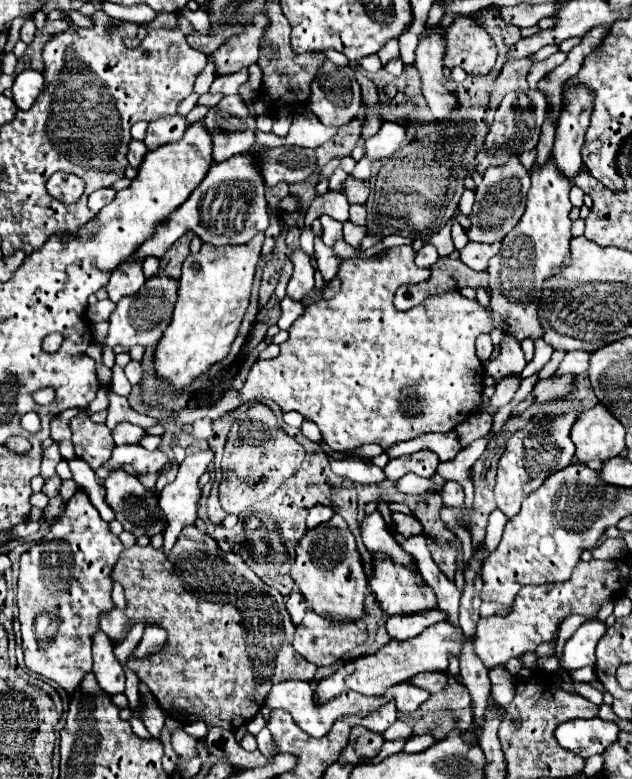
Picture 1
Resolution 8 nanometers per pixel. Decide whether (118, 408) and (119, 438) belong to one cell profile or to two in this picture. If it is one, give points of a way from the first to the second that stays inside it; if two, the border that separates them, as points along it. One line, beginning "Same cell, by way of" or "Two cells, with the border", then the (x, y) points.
Two cells, with the border (111, 429), (114, 429), (118, 424), (124, 422), (129, 422), (131, 425), (136, 425), (145, 429)

